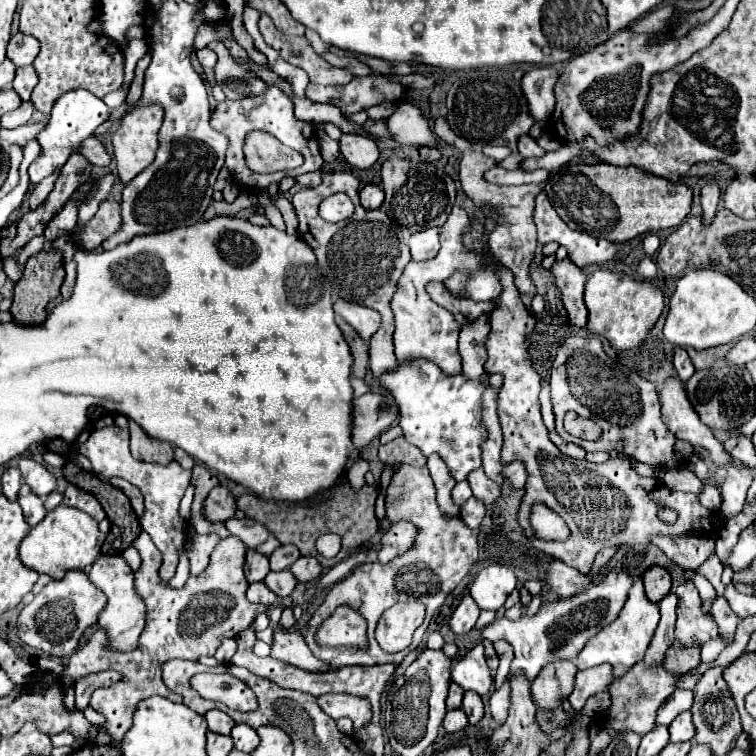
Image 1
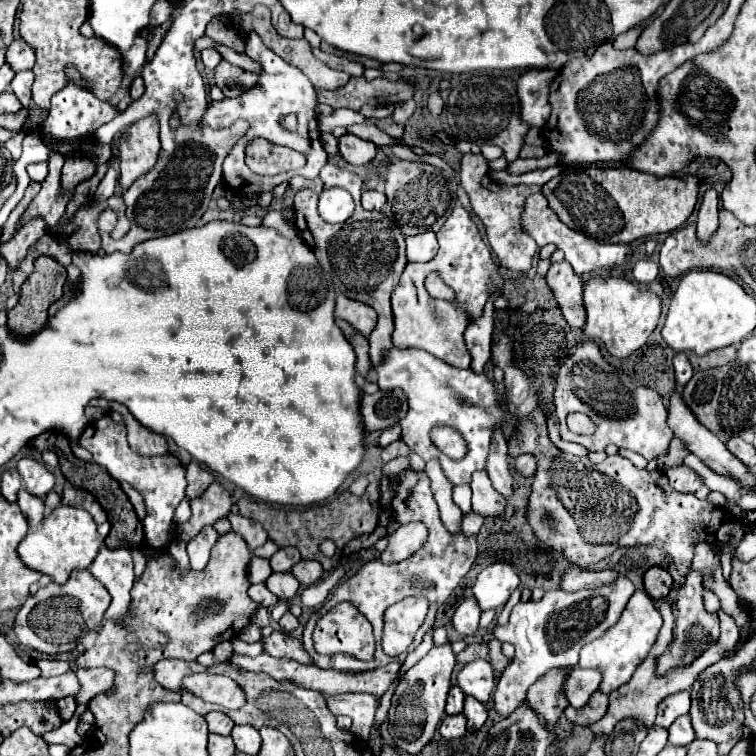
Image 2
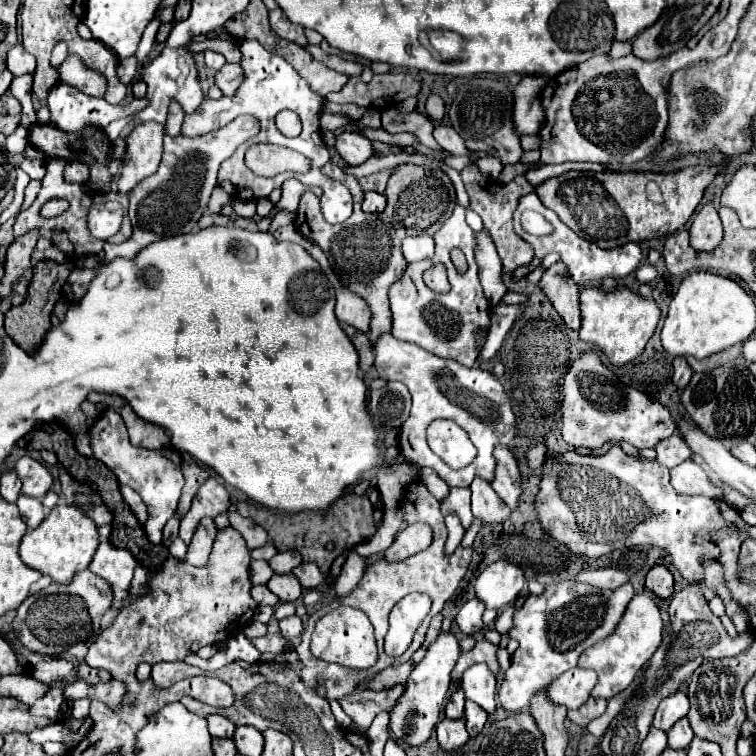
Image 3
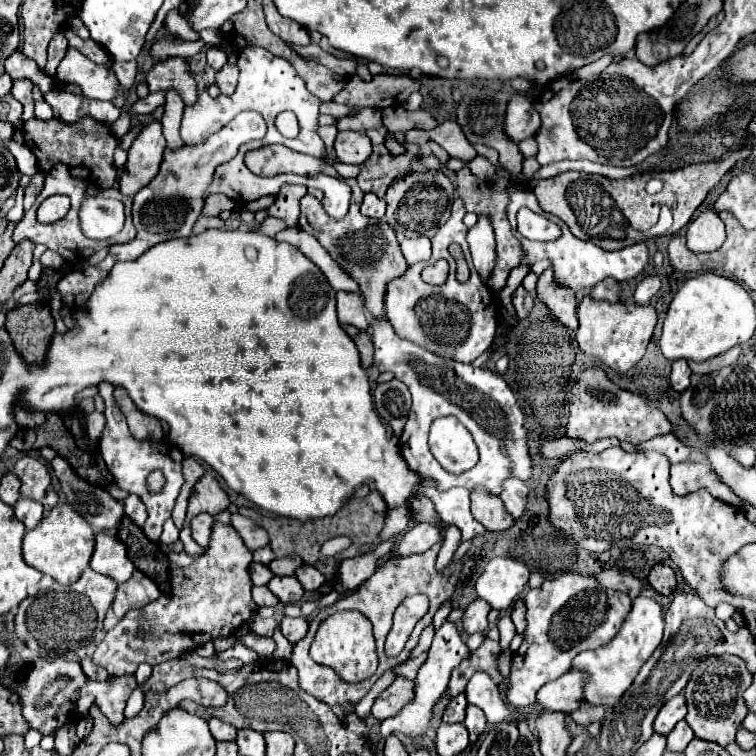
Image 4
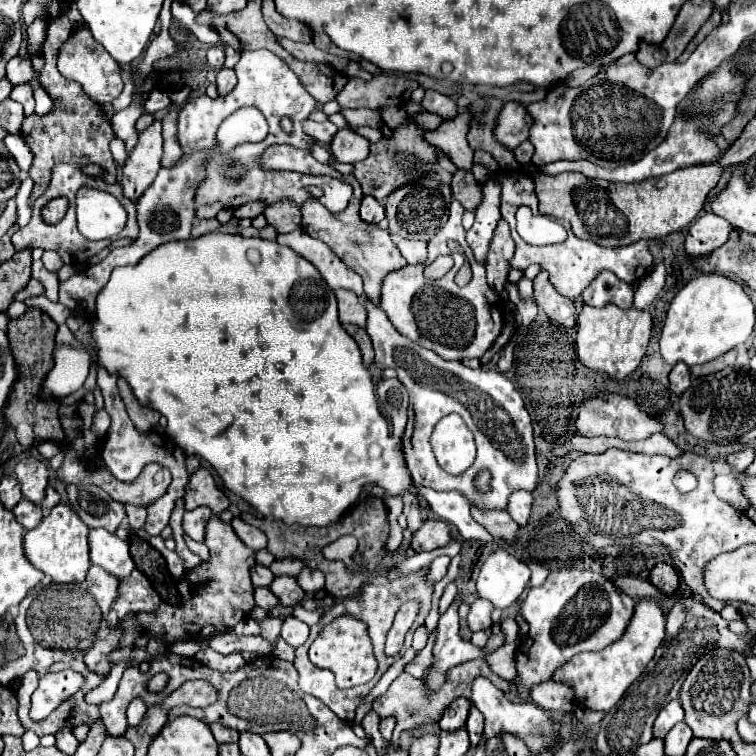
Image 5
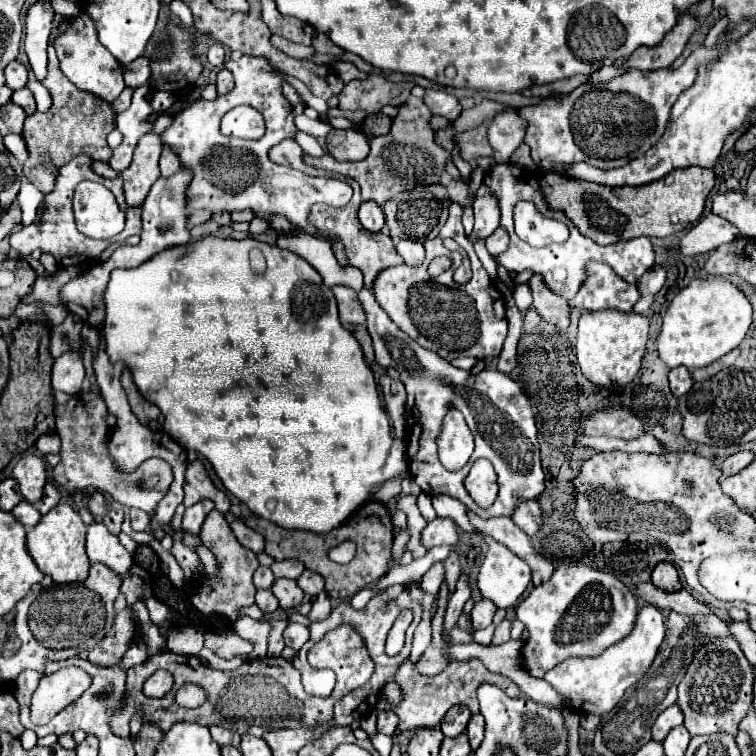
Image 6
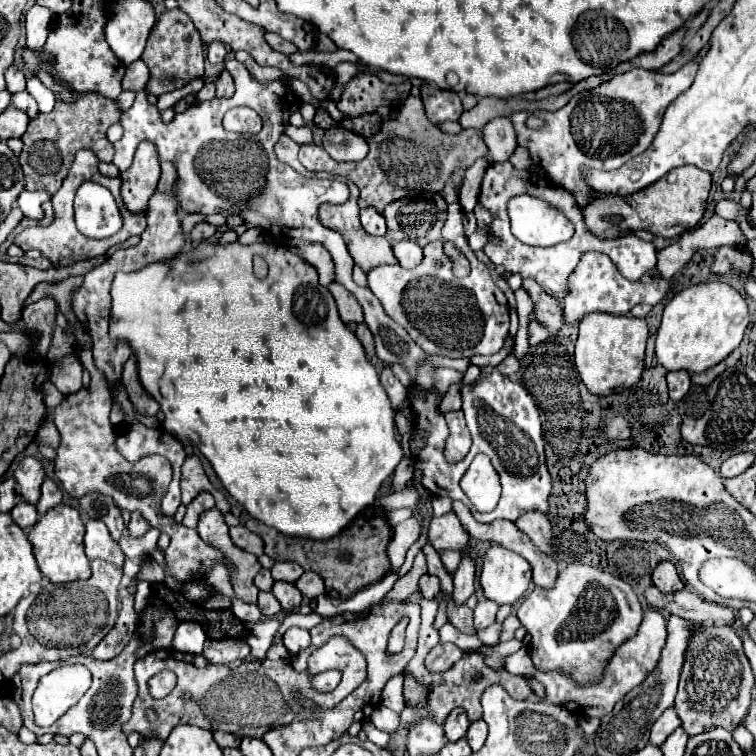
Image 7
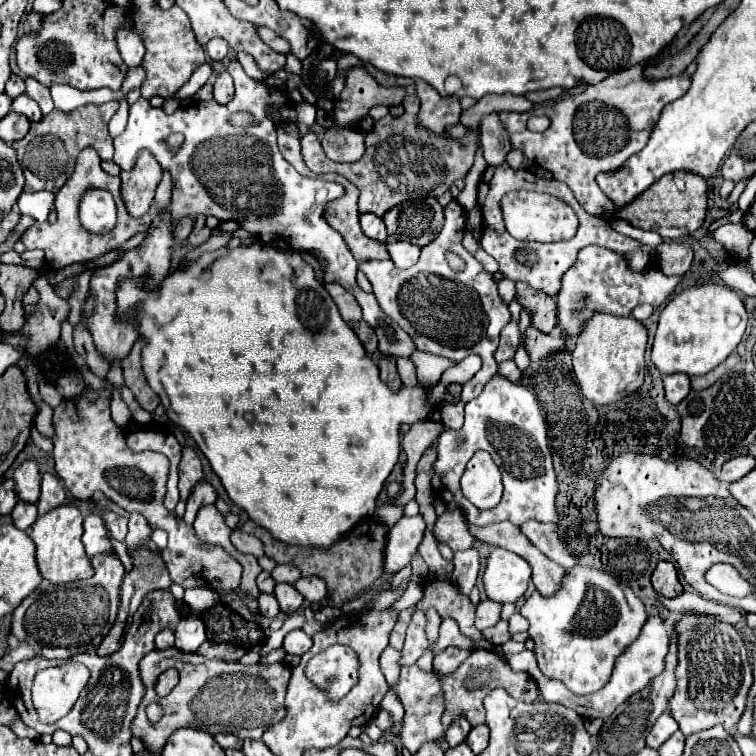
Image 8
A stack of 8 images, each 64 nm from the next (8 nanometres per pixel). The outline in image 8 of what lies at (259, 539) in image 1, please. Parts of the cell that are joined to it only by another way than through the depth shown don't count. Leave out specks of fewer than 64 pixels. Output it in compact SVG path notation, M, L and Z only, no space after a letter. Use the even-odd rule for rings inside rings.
M234 530L232 532L232 544L242 552L242 554L252 554L256 558L264 556L264 546L256 536L244 534L242 530Z

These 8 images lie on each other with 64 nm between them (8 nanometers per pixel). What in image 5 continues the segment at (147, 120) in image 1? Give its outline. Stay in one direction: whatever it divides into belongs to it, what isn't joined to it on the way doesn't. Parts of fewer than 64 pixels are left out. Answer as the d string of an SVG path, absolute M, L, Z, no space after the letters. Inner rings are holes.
M156 118L152 126L148 126L134 148L134 152L128 156L124 168L122 168L122 186L124 196L132 202L136 202L144 190L152 184L160 170L160 158L162 158L162 120Z

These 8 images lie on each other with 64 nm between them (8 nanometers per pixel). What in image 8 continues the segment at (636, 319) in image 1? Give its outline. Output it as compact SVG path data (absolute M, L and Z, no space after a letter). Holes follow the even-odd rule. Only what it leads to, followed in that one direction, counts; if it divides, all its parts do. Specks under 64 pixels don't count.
M596 314L580 334L572 352L574 374L586 400L594 406L616 404L634 394L644 384L644 352L648 332L634 318L620 318L612 314Z

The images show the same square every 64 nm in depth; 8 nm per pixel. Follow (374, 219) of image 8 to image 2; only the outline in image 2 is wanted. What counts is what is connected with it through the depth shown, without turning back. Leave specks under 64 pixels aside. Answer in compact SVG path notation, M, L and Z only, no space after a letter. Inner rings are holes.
M364 190L362 192L362 208L364 210L382 210L386 204L384 192L378 190Z

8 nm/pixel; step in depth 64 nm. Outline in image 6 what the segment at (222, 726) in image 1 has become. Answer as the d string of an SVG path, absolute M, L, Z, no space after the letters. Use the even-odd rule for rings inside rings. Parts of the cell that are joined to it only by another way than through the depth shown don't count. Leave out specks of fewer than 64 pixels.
M210 726L212 738L220 744L220 746L240 746L240 734L236 730L226 730L222 726Z

